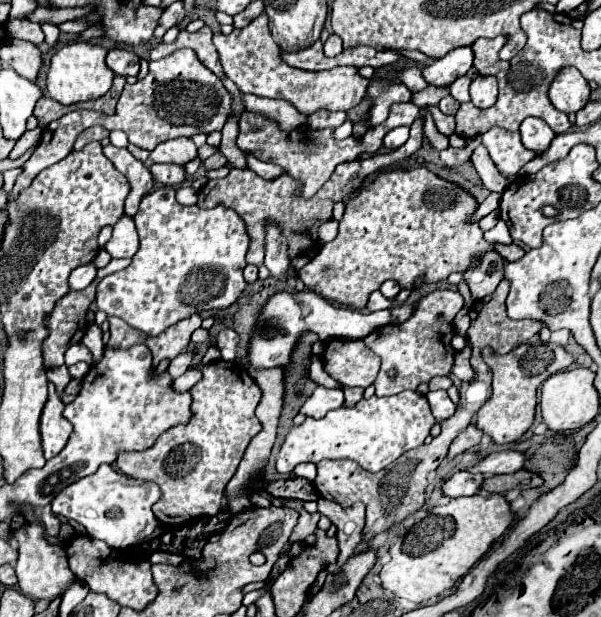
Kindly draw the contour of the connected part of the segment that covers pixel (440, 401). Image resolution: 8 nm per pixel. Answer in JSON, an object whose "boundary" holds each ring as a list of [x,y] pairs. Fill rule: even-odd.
{"boundary":[[[437,390],[437,392],[427,392],[425,398],[429,400],[429,406],[433,410],[433,416],[437,418],[437,422],[441,422],[443,418],[453,416],[455,412],[455,404],[451,402],[451,398],[447,396],[445,390]]]}

